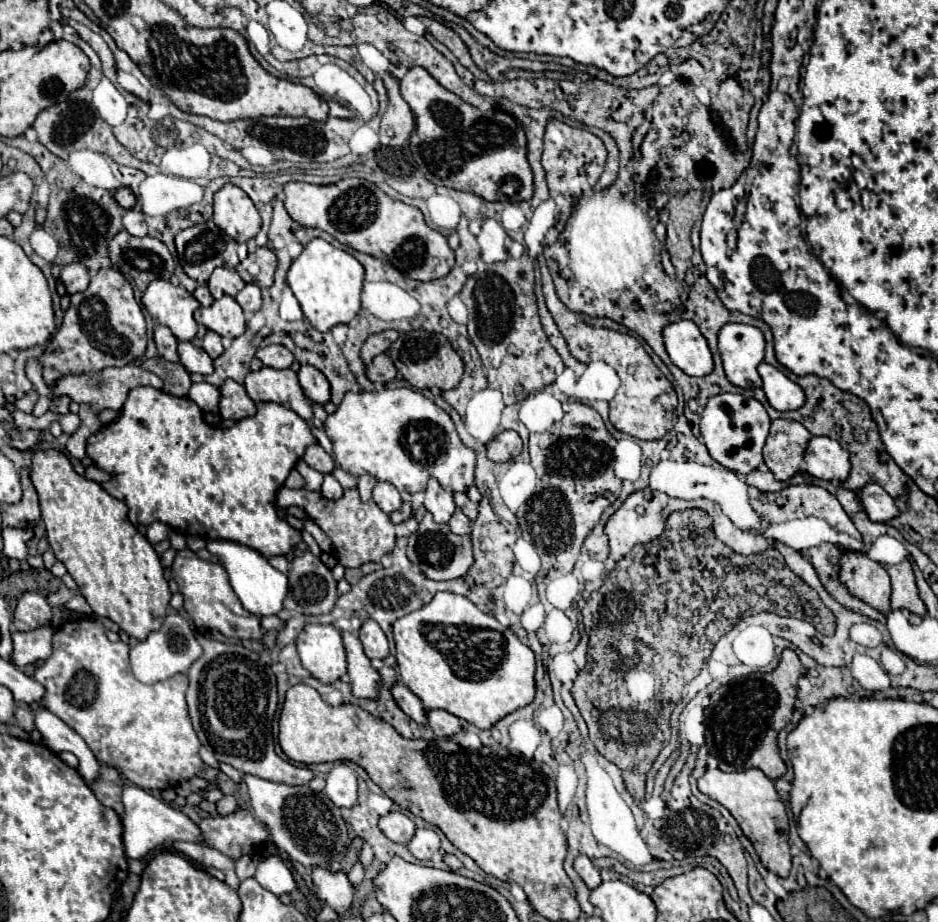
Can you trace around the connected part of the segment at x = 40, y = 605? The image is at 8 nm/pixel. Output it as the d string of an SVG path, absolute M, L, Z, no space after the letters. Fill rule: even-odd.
M25 592L15 608L15 620L13 626L19 632L31 632L41 626L51 624L53 612L49 602L39 592Z

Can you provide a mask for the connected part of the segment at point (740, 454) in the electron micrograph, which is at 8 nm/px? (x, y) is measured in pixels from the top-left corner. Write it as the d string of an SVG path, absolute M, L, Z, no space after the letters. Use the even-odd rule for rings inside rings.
M719 394L709 398L703 416L701 416L701 436L713 460L717 460L727 470L749 474L761 462L761 448L769 434L769 416L765 408L755 400L743 394Z

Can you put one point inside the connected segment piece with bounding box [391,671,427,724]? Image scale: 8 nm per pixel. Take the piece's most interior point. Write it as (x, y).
(406, 700)

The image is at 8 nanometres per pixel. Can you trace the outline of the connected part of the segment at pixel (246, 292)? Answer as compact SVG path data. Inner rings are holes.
M245 284L245 288L235 296L239 306L247 316L255 314L261 308L261 290L257 284Z

